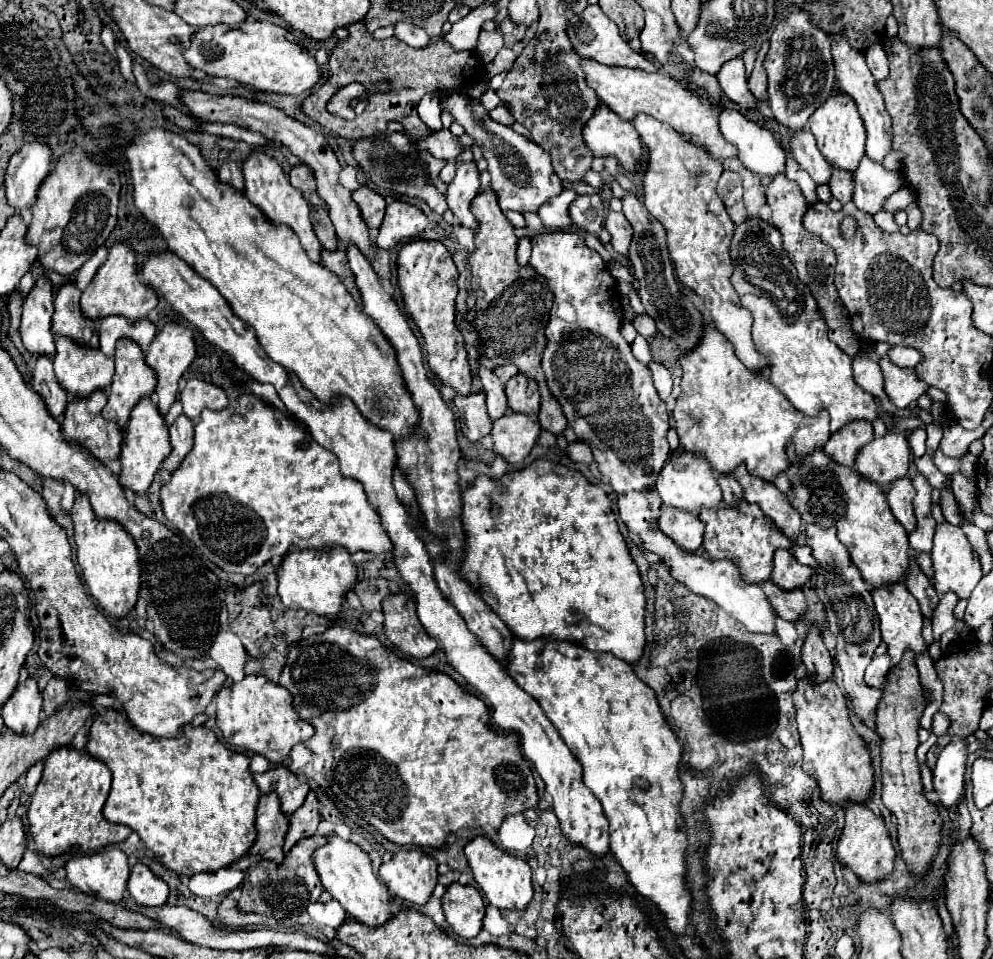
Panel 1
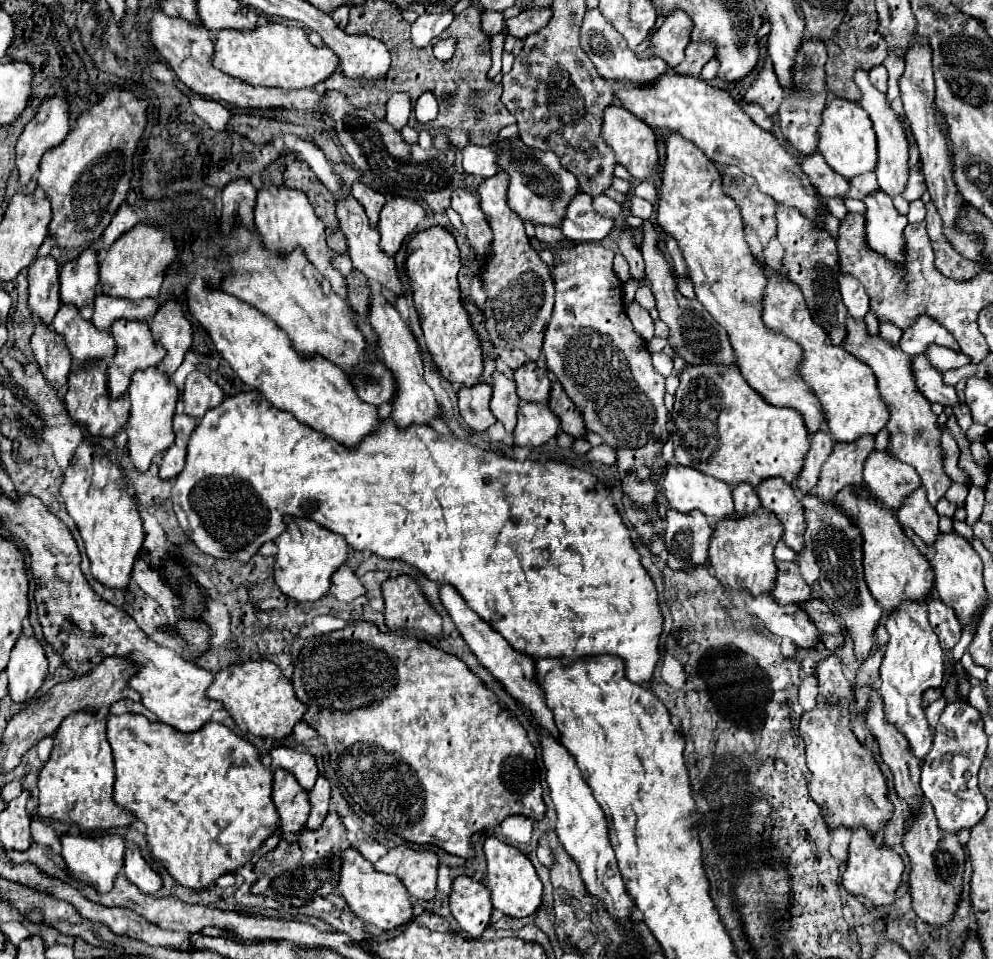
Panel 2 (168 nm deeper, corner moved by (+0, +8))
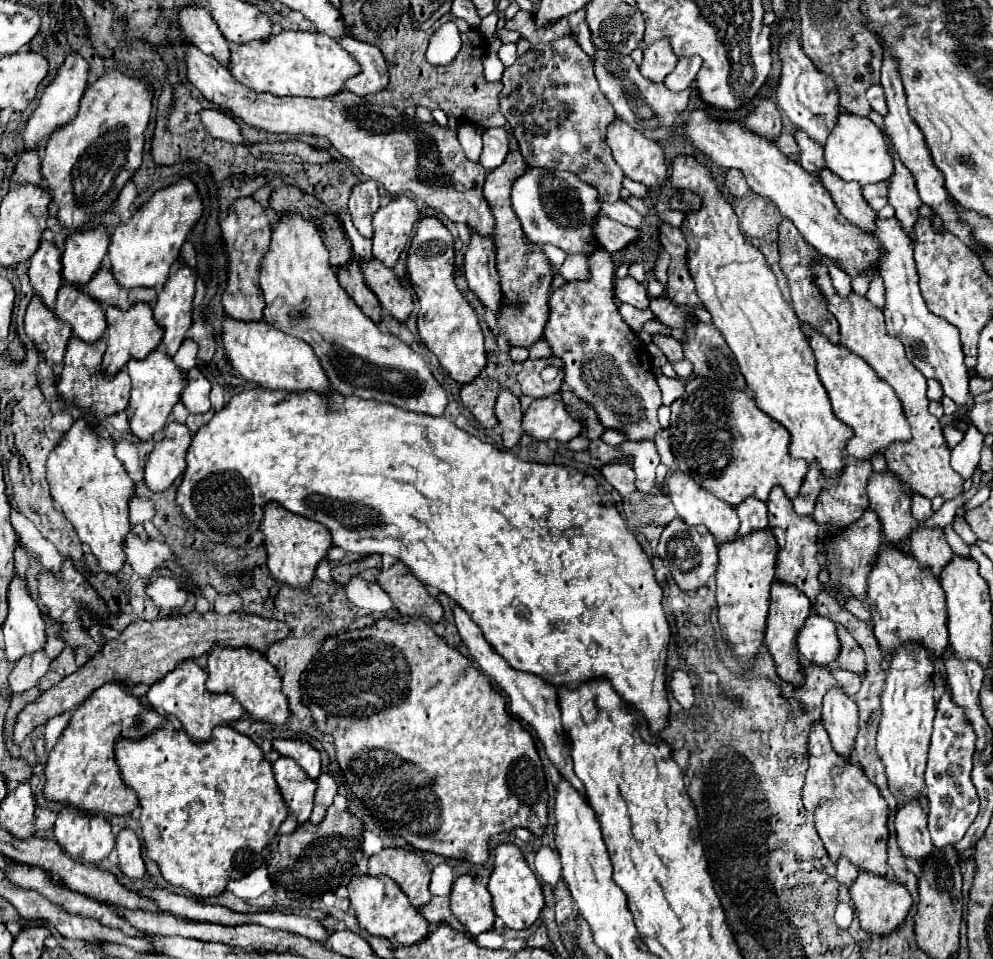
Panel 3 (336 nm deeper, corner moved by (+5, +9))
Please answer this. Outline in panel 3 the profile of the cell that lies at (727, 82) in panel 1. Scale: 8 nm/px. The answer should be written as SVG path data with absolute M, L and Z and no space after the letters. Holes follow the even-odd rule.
M780 133L780 135L776 137L776 145L778 145L788 157L796 157L796 155L798 155L798 145L796 145L796 141L794 141L792 135Z

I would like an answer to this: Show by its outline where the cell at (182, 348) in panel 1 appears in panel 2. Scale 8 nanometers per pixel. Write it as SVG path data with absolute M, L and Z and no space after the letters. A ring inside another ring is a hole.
M177 300L165 302L151 320L151 332L155 342L167 350L159 370L173 376L193 342L191 322L185 318L183 306Z

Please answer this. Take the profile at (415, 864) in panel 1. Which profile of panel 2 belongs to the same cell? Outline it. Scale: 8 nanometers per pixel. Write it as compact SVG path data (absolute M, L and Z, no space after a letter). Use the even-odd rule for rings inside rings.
M397 846L389 850L375 864L377 872L395 874L405 884L407 892L415 900L433 900L437 886L437 854L431 850L413 850L409 846Z

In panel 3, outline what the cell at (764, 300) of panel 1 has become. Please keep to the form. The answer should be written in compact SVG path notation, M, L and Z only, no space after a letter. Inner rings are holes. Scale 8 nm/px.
M814 331L808 333L808 343L816 355L816 371L830 397L834 415L854 431L854 437L844 447L846 455L856 459L870 459L874 453L882 453L890 443L910 439L910 427L898 397L890 385L878 379L874 369L866 365L864 359L850 353L842 345L832 345L826 337Z

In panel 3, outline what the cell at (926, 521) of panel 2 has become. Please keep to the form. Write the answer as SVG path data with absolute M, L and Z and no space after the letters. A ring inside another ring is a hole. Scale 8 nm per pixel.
M914 529L914 537L910 537L910 551L920 561L920 565L930 567L936 577L952 559L952 549L944 539L942 529Z

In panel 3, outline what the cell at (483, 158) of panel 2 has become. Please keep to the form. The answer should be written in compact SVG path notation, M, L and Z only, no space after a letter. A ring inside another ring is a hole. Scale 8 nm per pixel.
M504 127L486 129L484 131L484 149L482 149L478 165L482 165L486 171L492 171L504 161L506 153L508 153L508 135Z

